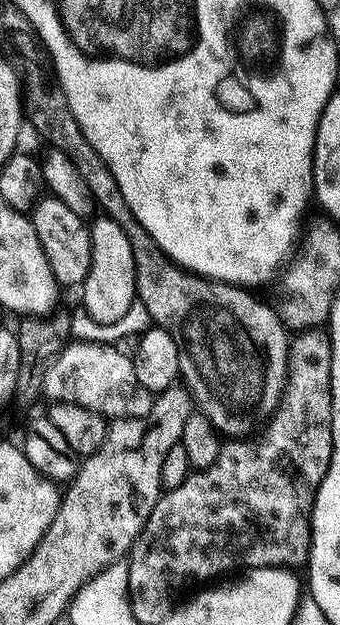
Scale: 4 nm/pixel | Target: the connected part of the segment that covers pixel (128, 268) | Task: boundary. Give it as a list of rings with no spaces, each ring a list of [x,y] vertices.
[[[106,214],[90,223],[90,268],[81,285],[83,310],[97,322],[117,322],[137,298],[135,295],[135,263],[132,244],[119,223]]]

